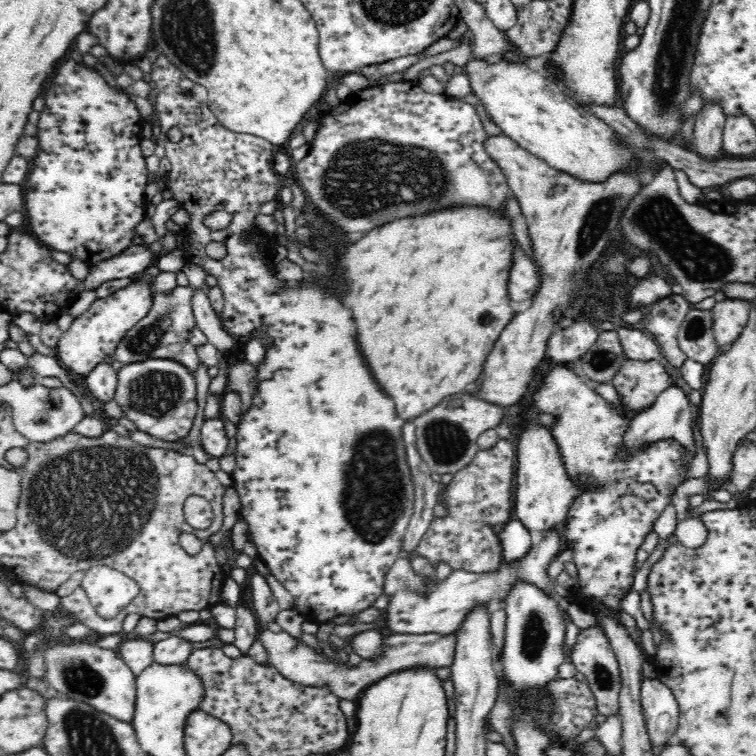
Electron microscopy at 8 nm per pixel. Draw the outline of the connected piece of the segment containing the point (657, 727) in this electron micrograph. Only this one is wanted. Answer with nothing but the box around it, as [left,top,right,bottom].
[640,678,679,747]

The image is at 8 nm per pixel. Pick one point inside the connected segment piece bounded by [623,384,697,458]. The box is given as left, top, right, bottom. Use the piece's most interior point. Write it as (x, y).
(671, 416)

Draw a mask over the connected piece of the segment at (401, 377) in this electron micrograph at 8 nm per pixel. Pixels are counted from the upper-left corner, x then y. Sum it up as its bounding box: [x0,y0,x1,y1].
[336,206,520,420]

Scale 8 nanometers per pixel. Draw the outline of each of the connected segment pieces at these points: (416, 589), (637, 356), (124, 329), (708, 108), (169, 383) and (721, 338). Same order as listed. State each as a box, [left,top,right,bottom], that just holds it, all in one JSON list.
[[384,525,562,636],[614,325,662,362],[58,277,152,378],[691,100,727,158],[115,359,198,443],[713,298,751,347]]

